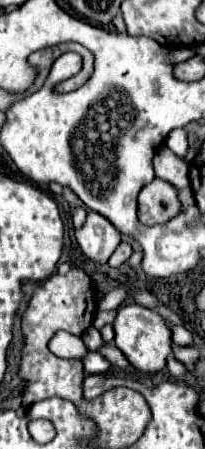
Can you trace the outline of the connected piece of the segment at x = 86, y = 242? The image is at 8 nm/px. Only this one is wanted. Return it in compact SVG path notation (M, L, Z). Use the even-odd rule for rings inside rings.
M90 211L82 229L76 231L76 241L86 259L94 265L106 265L120 243L120 233L106 221L106 217Z

